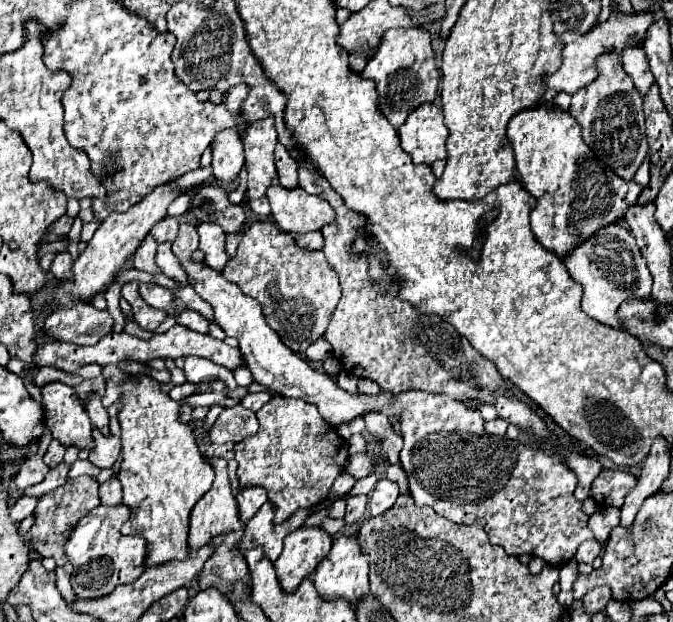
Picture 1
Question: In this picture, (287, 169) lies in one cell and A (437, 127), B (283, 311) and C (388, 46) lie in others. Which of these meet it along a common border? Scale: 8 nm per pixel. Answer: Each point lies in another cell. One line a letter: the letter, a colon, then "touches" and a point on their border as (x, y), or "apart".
A: apart
B: apart
C: apart

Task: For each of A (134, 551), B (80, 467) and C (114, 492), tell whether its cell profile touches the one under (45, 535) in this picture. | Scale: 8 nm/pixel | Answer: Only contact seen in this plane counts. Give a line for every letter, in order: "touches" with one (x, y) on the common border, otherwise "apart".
A: touches (72, 529)
B: touches (82, 475)
C: touches (98, 494)

